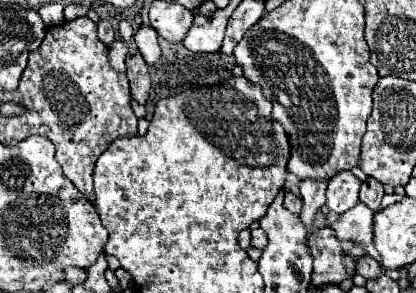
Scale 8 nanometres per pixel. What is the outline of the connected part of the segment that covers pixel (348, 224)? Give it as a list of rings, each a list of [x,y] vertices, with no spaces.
[[[359,202],[351,210],[343,212],[339,220],[331,224],[331,228],[339,240],[351,240],[353,244],[363,246],[379,262],[381,257],[373,244],[373,214],[375,212],[367,204]]]

